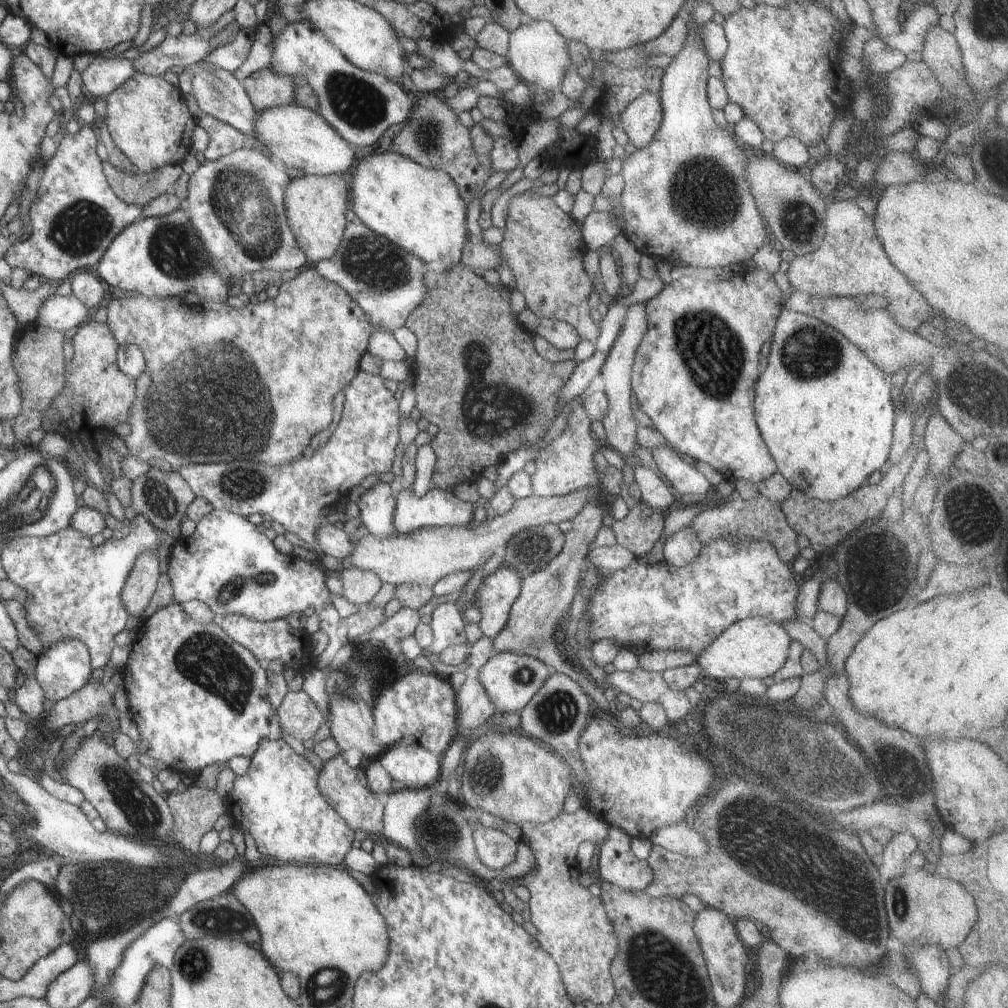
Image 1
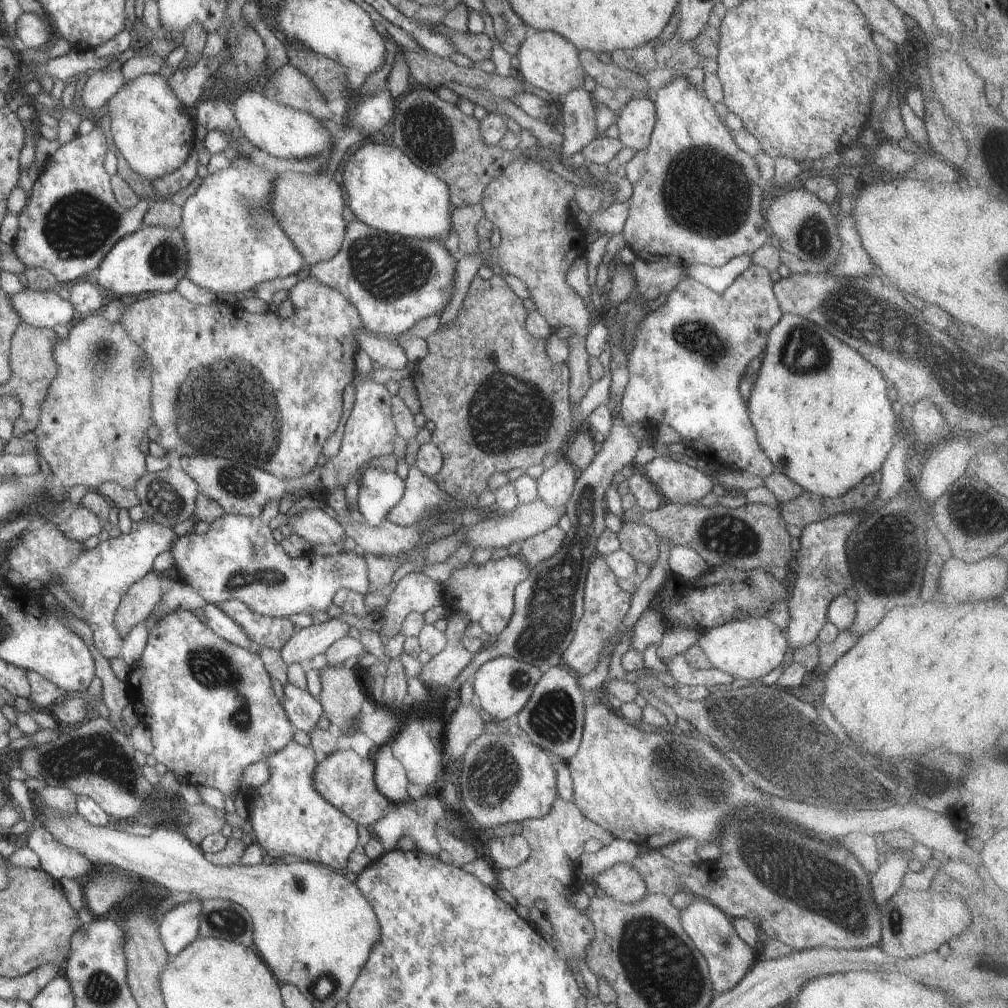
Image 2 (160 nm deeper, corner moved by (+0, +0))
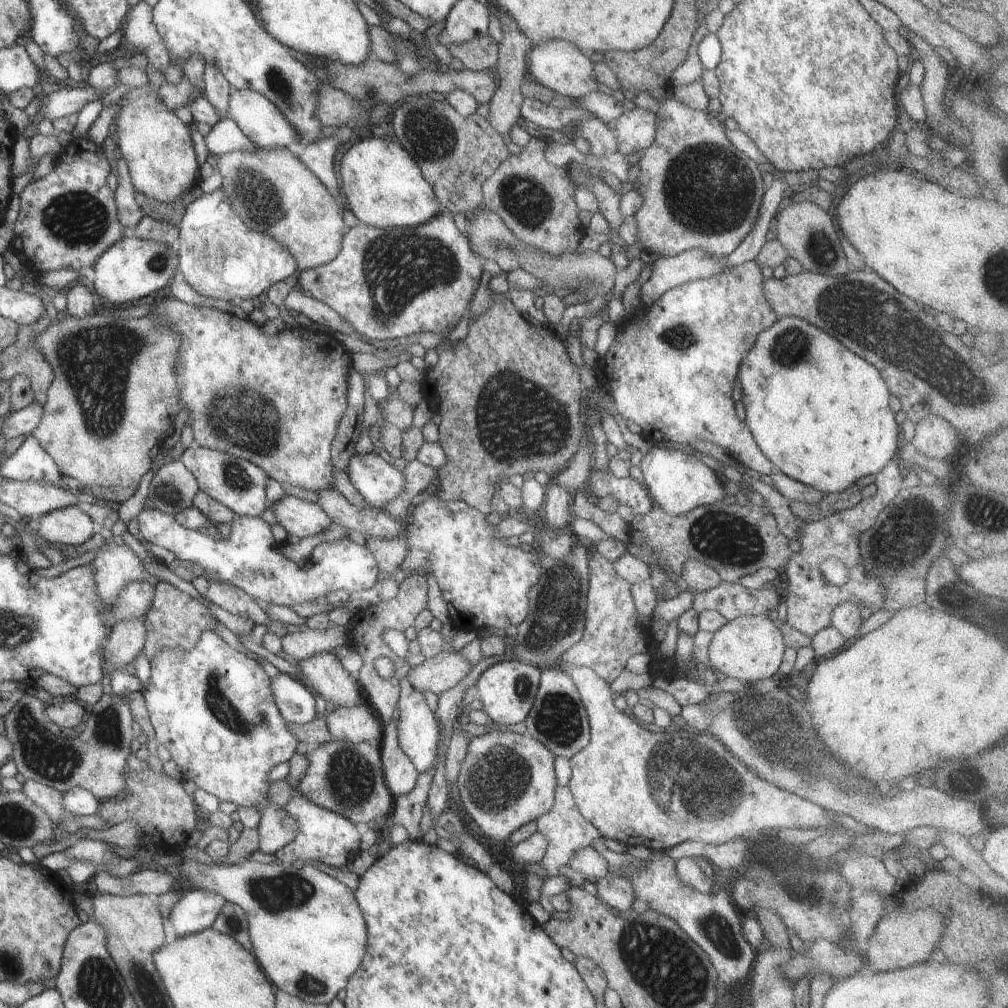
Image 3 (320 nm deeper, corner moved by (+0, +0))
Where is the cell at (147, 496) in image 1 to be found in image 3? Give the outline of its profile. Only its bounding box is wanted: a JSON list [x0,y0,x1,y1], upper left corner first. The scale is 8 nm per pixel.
[148,461,198,516]

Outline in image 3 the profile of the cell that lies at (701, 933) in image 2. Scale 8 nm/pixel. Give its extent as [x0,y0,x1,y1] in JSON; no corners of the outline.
[627,853,757,989]

